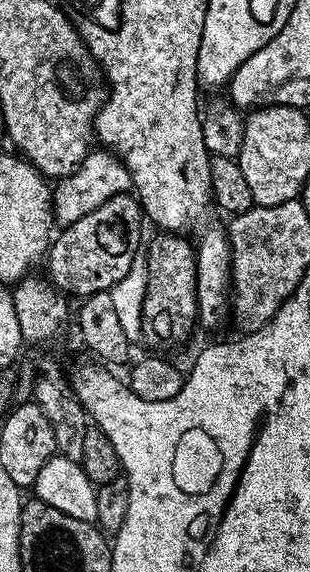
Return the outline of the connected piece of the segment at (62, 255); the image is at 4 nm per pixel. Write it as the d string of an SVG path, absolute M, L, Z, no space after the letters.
M134 193L118 194L105 200L101 208L93 208L89 216L81 216L81 220L63 226L60 234L58 231L54 235L45 255L46 277L64 295L76 294L79 300L102 290L110 292L140 257L144 245L143 222L145 210Z

